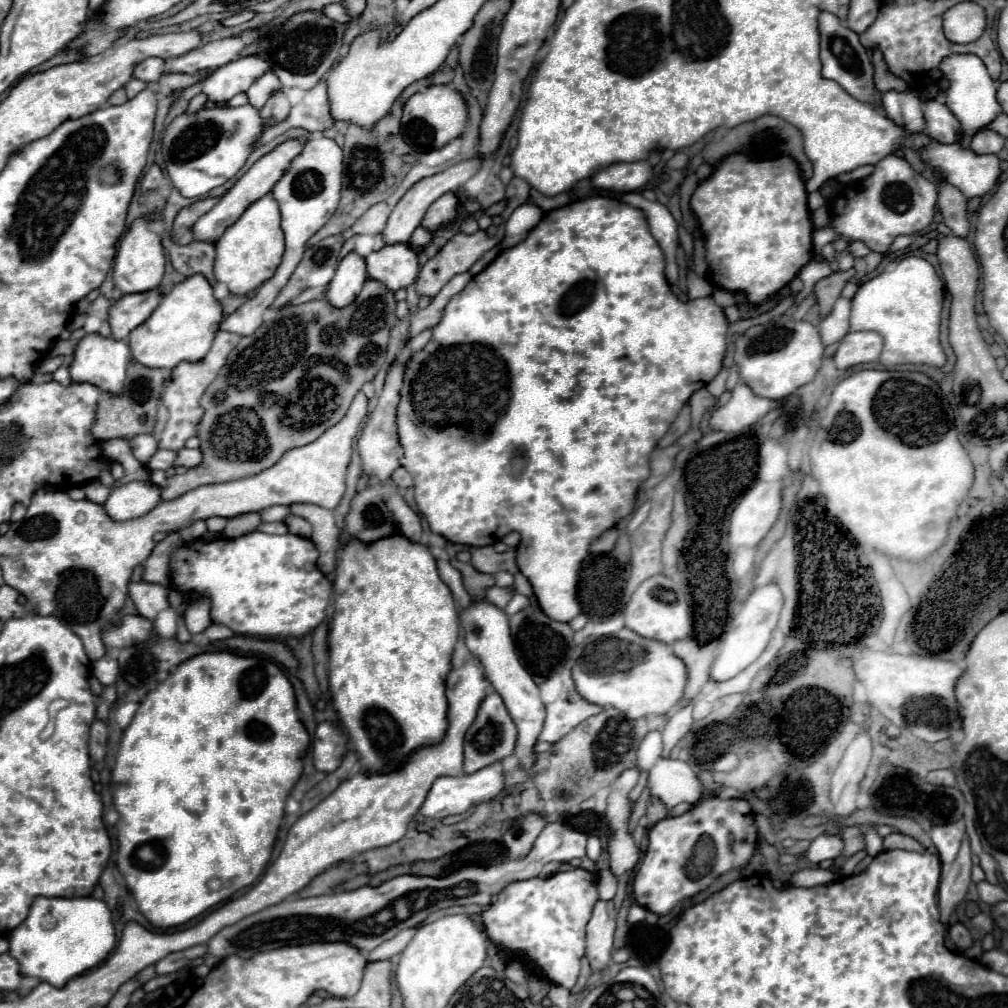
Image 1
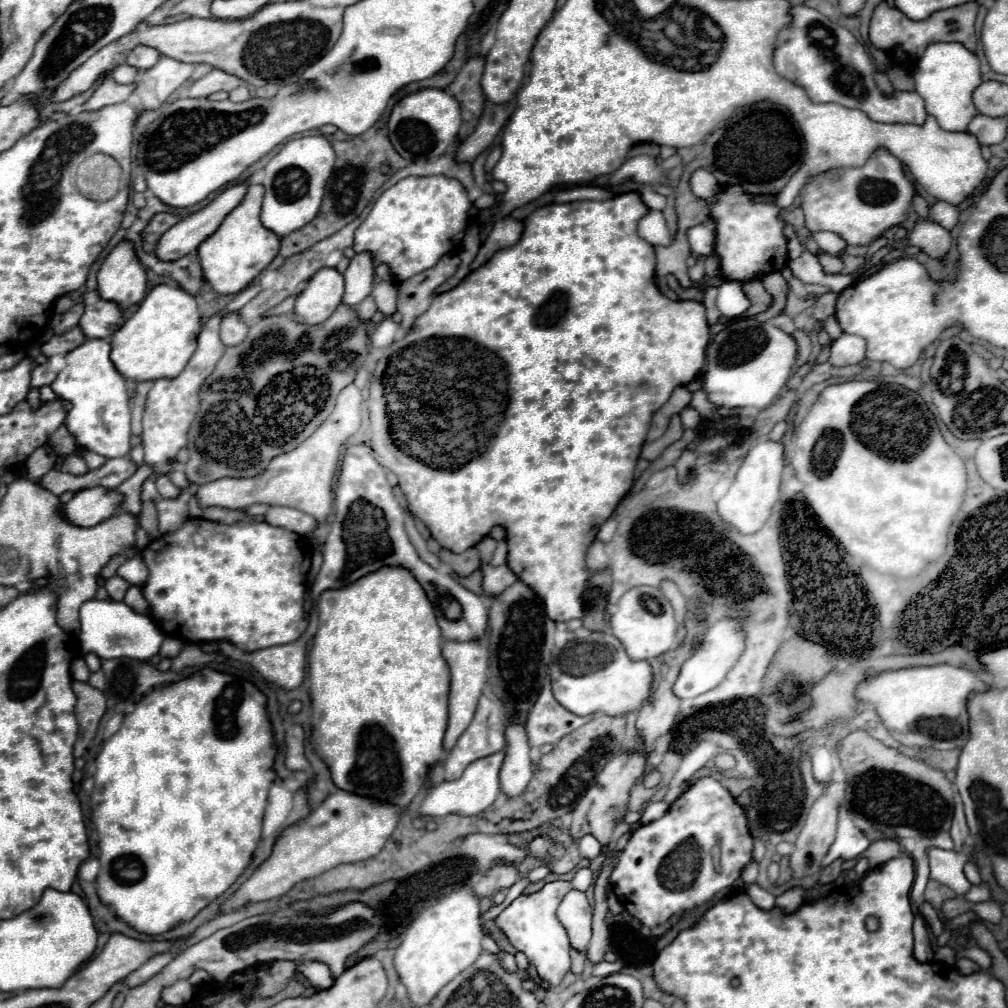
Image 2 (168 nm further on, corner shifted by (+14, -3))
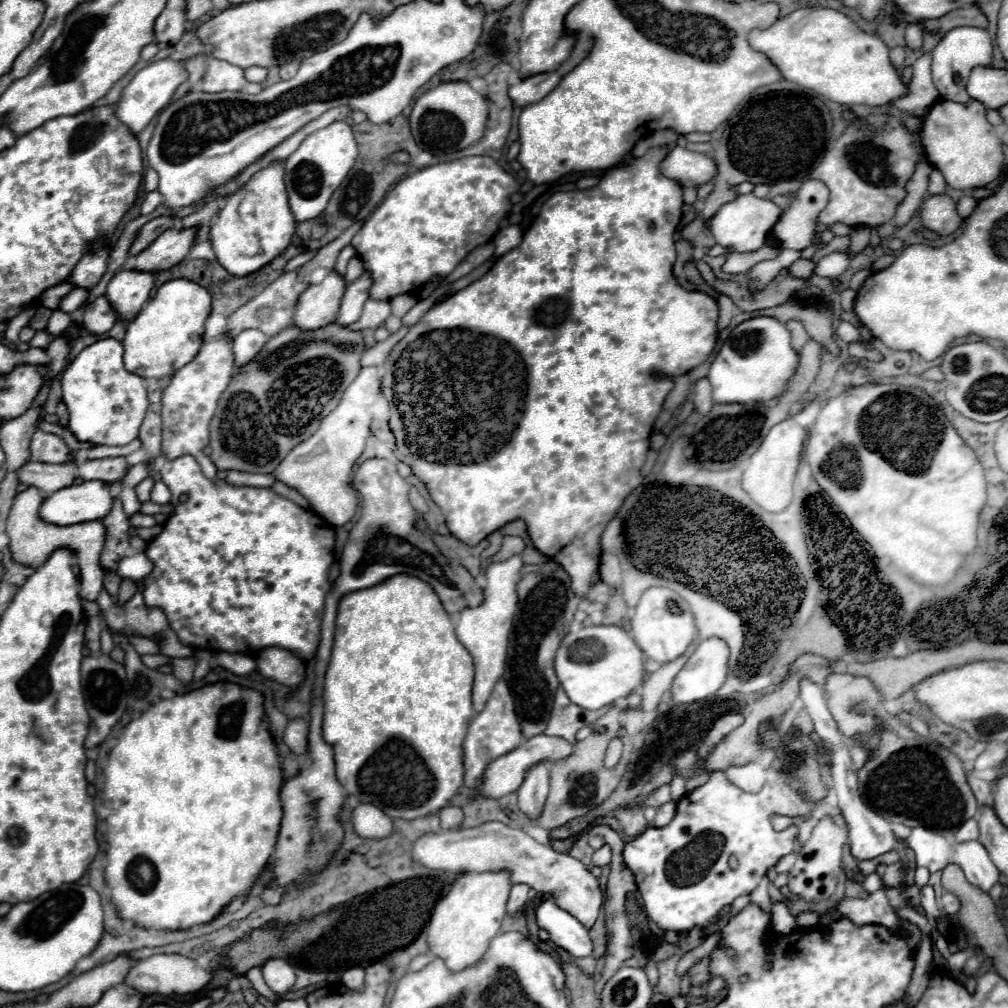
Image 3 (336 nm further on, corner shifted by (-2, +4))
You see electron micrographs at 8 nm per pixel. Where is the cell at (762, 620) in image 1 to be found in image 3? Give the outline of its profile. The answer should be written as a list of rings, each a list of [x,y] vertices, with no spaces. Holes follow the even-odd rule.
[[[722,639],[702,641],[670,687],[672,701],[694,703],[714,695],[728,675],[728,645]]]

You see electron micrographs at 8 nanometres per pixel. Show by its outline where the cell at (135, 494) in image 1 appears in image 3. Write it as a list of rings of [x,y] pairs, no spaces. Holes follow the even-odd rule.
[[[82,481],[50,493],[38,515],[52,525],[74,525],[102,519],[112,507],[110,485],[104,481]]]

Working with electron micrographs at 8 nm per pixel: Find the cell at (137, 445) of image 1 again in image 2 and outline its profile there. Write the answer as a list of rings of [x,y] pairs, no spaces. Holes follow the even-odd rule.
[[[86,340],[78,348],[66,354],[66,366],[50,384],[56,396],[68,400],[72,410],[68,412],[66,426],[76,436],[78,446],[98,452],[106,458],[128,456],[130,452],[130,396],[126,378],[116,370],[110,360],[108,340]]]

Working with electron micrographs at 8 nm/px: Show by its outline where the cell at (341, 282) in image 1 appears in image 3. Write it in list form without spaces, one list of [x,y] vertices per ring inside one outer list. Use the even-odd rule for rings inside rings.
[[[330,271],[330,275],[322,283],[310,285],[300,295],[292,323],[306,331],[326,327],[328,323],[334,321],[338,313],[344,289],[346,289],[344,277],[340,277],[336,271]]]

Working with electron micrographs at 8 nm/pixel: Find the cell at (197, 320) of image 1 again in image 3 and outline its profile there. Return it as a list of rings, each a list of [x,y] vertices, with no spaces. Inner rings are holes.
[[[172,279],[164,283],[144,309],[128,323],[124,345],[124,367],[140,377],[166,377],[188,365],[202,347],[204,323],[210,315],[210,293],[194,281]]]

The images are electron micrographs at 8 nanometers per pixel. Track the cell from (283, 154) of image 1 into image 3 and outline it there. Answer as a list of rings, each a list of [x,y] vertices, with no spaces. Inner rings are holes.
[[[168,229],[164,231],[154,245],[140,251],[132,263],[132,269],[136,271],[148,271],[158,273],[172,269],[178,265],[194,247],[194,235],[196,229]]]

